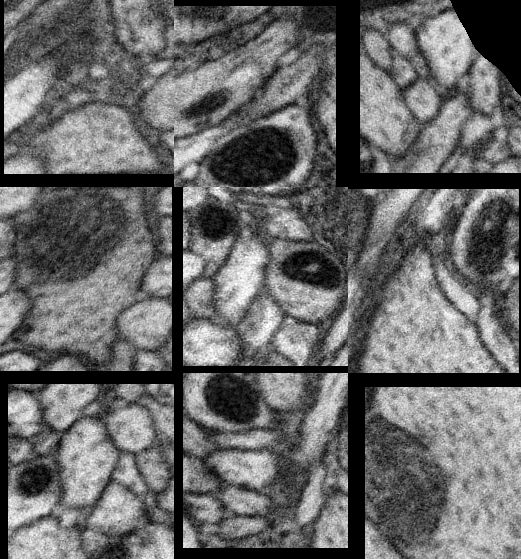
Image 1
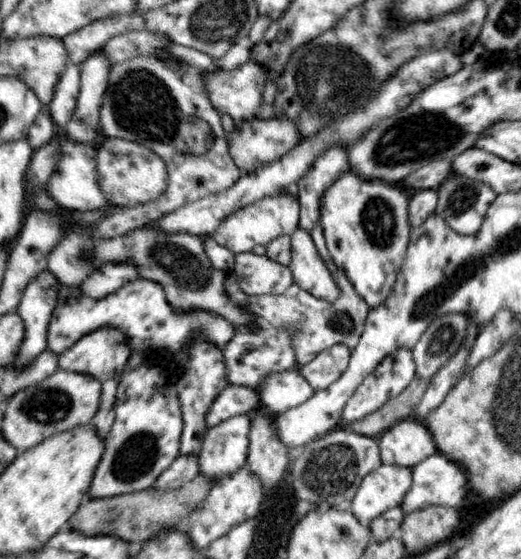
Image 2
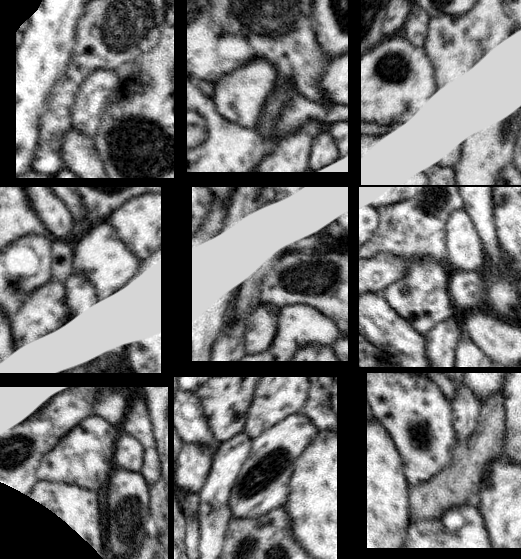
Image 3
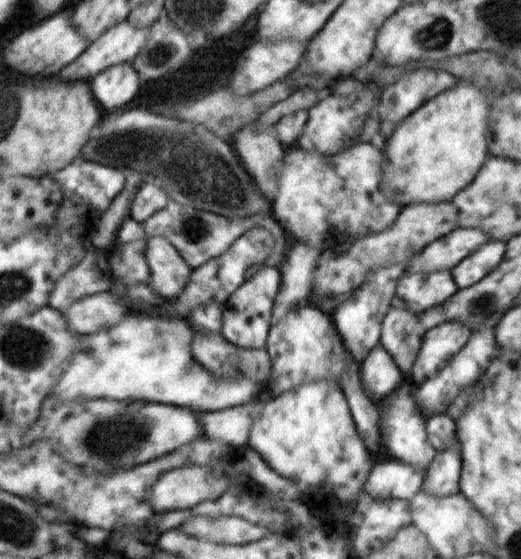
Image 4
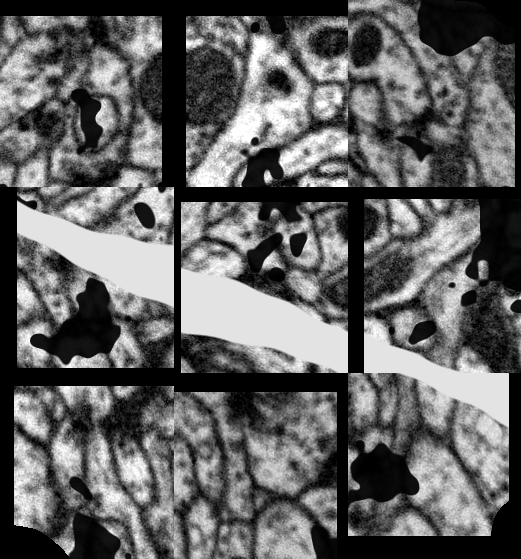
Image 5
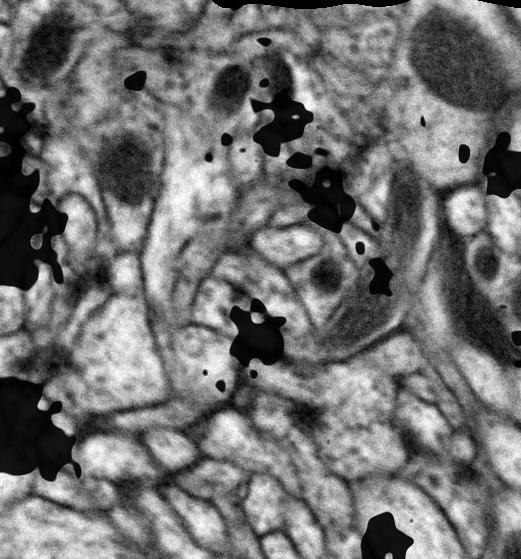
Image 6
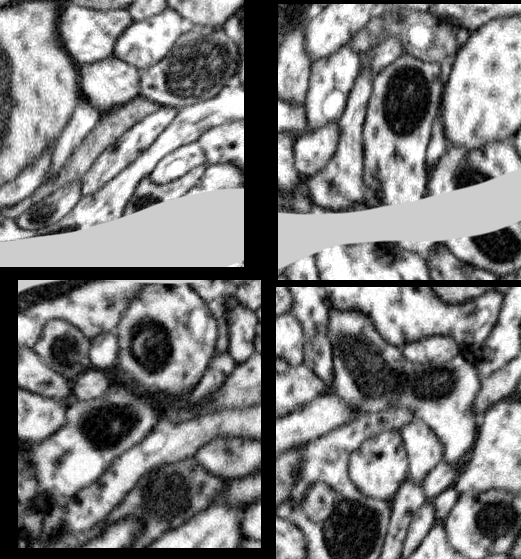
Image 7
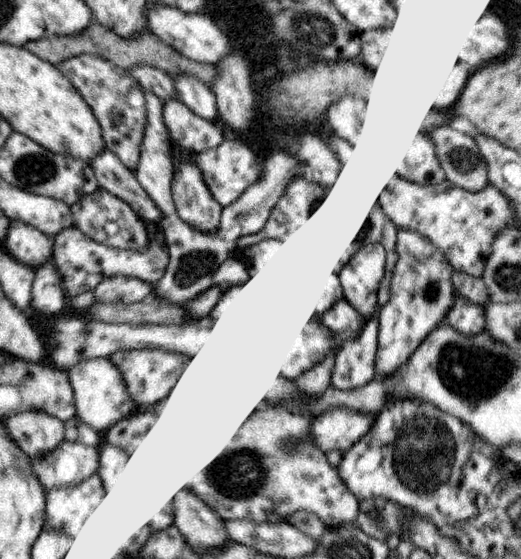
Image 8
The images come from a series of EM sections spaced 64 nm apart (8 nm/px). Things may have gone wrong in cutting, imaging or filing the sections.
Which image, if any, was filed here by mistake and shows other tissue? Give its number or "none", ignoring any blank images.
1

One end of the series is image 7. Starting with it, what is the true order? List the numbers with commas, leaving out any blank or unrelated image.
7, 2, 3, 8, 5, 6, 4

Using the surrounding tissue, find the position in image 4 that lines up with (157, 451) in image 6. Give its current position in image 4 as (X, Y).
(384, 385)

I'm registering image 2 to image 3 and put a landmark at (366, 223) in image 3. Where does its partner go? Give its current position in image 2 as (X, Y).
(276, 284)

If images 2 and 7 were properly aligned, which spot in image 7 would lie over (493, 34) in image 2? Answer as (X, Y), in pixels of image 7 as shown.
(38, 531)

